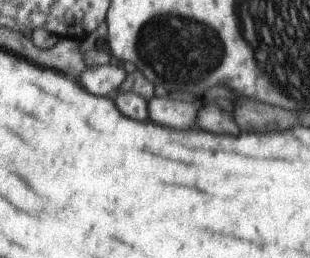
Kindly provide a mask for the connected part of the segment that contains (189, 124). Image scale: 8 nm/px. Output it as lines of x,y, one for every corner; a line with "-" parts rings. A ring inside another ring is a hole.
156,93
146,100
149,118
175,130
193,130
197,126
198,103
184,102

